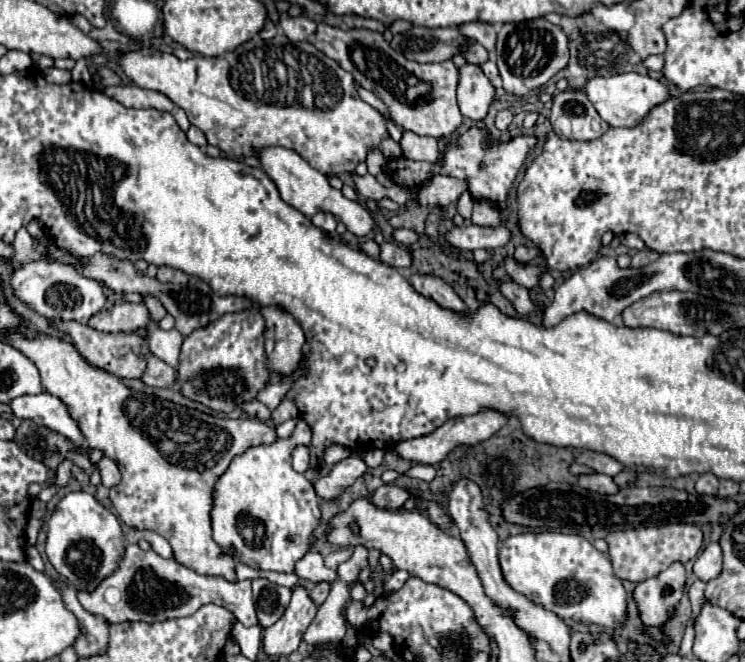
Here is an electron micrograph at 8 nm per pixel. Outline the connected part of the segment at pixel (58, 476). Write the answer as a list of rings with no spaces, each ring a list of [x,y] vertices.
[[[65,459],[59,467],[57,467],[57,473],[55,473],[55,483],[59,487],[67,487],[71,481],[71,461]]]

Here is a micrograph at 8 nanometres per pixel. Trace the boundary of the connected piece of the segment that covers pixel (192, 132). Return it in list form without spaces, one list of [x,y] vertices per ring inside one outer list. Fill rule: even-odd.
[[[189,127],[189,131],[187,131],[187,139],[193,143],[193,145],[197,145],[197,147],[201,147],[201,149],[205,149],[207,147],[207,137],[203,135],[203,131],[199,131],[197,127]]]

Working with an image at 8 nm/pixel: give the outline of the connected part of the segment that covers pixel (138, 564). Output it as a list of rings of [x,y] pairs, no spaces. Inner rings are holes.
[[[127,545],[125,557],[119,563],[119,569],[107,577],[93,593],[77,593],[79,603],[93,615],[103,617],[107,623],[161,623],[169,619],[179,619],[193,615],[201,605],[215,603],[227,607],[245,627],[257,625],[257,613],[253,603],[252,581],[229,583],[221,577],[205,577],[195,571],[179,565],[175,559],[163,559],[155,551],[143,551],[139,545]]]

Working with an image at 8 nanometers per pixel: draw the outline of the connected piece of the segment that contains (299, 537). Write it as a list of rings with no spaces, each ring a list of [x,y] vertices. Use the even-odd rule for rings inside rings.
[[[301,419],[291,437],[273,445],[251,447],[235,457],[217,481],[211,511],[213,539],[219,547],[231,547],[237,563],[263,571],[293,573],[295,563],[311,549],[311,537],[321,519],[319,497],[311,481],[291,467],[293,449],[307,443],[311,443],[311,427]]]

